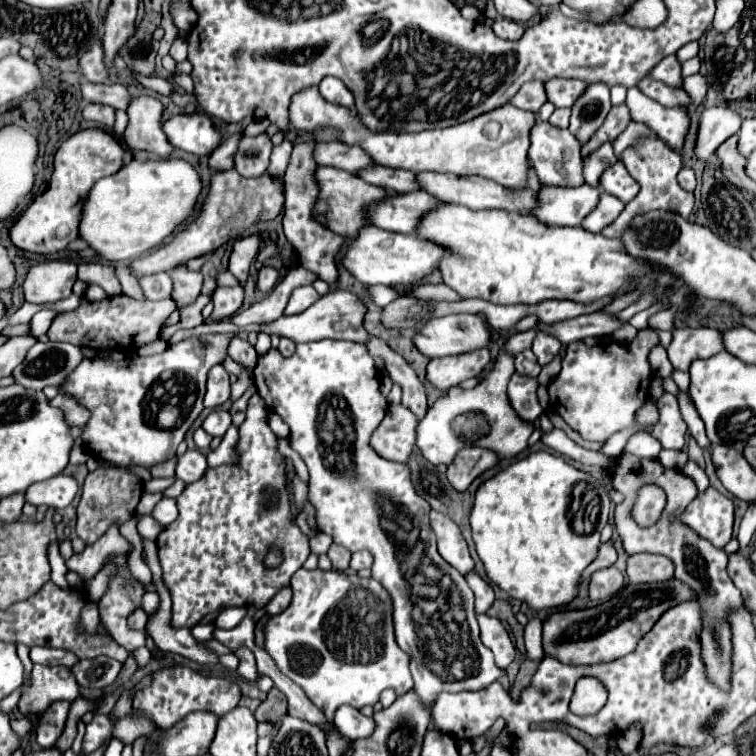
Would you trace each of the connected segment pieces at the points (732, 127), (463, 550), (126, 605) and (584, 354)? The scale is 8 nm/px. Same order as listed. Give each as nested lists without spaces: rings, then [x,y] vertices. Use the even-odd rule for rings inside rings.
[[[707,108],[699,118],[699,130],[695,138],[695,156],[697,160],[707,162],[709,156],[717,150],[721,142],[737,134],[741,126],[741,116],[729,108]]]
[[[431,510],[429,516],[431,516],[431,526],[435,528],[435,536],[437,536],[437,548],[441,548],[439,554],[461,574],[469,574],[469,570],[475,568],[475,562],[469,554],[467,542],[459,526],[441,512]]]
[[[115,558],[115,562],[121,566],[121,572],[115,576],[115,580],[111,580],[107,594],[99,600],[99,614],[109,634],[121,646],[125,646],[127,650],[137,650],[145,646],[145,636],[125,628],[125,624],[127,624],[127,614],[141,604],[143,586],[137,580],[127,582],[131,574],[125,568],[125,558]]]
[[[639,330],[629,344],[605,342],[587,346],[585,342],[571,342],[565,350],[561,372],[549,384],[549,396],[553,410],[575,430],[581,438],[591,442],[605,442],[615,432],[633,426],[637,410],[647,402],[645,376],[653,376],[649,364],[649,352],[659,344],[655,330]]]

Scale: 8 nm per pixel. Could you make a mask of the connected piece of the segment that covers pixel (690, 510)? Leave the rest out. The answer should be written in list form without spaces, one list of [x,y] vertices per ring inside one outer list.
[[[709,486],[687,506],[683,522],[699,536],[707,538],[713,546],[723,548],[731,540],[733,500]]]

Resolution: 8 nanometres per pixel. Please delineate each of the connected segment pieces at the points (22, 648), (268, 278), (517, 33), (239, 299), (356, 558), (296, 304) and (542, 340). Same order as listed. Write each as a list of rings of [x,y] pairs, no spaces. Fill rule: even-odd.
[[[17,644],[17,654],[24,666],[25,669],[25,674],[24,674],[24,685],[27,684],[27,682],[29,681],[29,674],[33,668],[33,663],[30,660],[29,657],[29,652],[30,652],[30,648],[27,647],[24,644]]]
[[[261,268],[259,270],[259,280],[257,280],[257,290],[267,294],[277,284],[277,278],[279,278],[277,270],[273,270],[273,268]]]
[[[499,20],[499,22],[495,22],[493,24],[493,30],[495,30],[495,34],[499,36],[499,38],[503,38],[503,40],[519,40],[521,36],[523,36],[523,28],[517,24],[517,22],[513,22],[513,20]]]
[[[219,286],[213,292],[211,300],[215,304],[215,310],[213,310],[213,316],[205,320],[209,324],[215,322],[215,320],[225,320],[241,308],[241,304],[243,304],[243,286]]]
[[[361,550],[351,556],[351,568],[355,572],[359,572],[361,568],[371,568],[371,564],[373,564],[373,554],[369,550]]]
[[[301,286],[297,290],[293,290],[289,304],[285,308],[285,316],[293,316],[293,314],[301,314],[305,312],[309,306],[313,306],[319,300],[319,294],[313,286]]]
[[[537,334],[537,338],[533,340],[533,354],[537,356],[537,362],[541,366],[549,364],[557,356],[560,348],[559,340],[555,340],[553,336],[547,336],[547,334]]]

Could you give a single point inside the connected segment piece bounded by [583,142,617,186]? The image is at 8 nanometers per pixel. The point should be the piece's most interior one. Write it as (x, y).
(595, 163)

